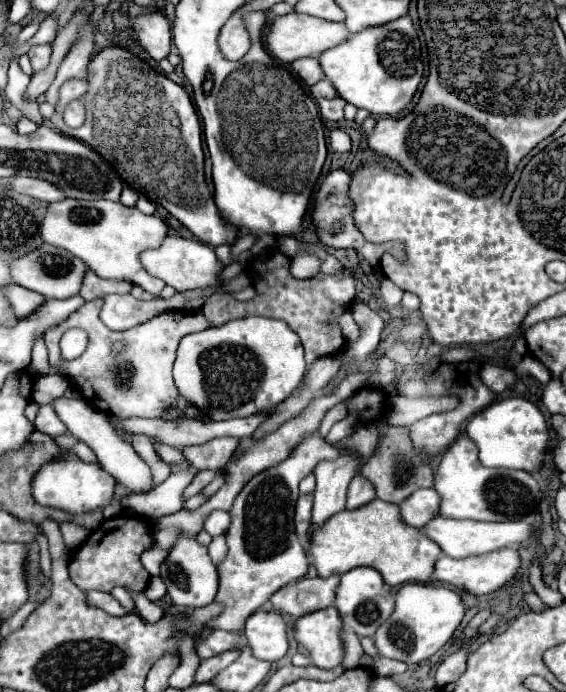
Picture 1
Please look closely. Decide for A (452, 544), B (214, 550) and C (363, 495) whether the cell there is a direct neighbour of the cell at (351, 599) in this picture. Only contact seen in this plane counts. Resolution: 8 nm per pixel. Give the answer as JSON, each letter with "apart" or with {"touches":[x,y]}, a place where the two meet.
{"A":"apart","B":"apart","C":"apart"}

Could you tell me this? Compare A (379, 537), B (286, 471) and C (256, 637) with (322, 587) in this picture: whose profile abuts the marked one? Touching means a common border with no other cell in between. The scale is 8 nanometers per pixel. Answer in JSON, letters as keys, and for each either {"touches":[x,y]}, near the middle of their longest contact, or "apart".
{"A":{"touches":[328,576]},"B":{"touches":[282,587]},"C":{"touches":[278,611]}}

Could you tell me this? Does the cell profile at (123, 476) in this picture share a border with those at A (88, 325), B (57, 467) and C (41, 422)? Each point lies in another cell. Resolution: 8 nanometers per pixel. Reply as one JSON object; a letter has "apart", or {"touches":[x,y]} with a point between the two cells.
{"A":{"touches":[93,406]},"B":{"touches":[106,472]},"C":{"touches":[60,419]}}

